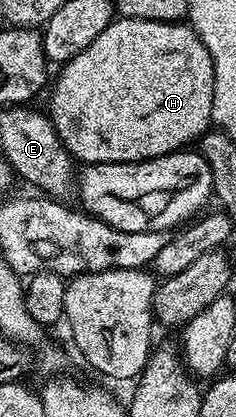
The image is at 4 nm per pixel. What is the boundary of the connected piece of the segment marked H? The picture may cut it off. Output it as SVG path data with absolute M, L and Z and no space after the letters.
M134 16L114 18L107 26L107 30L103 30L103 34L99 34L99 38L91 42L91 46L87 46L85 50L79 50L73 58L66 60L60 65L58 72L61 73L57 76L57 85L53 88L53 97L49 100L47 112L66 148L78 161L85 164L136 164L139 160L166 156L169 152L192 145L189 144L192 140L193 143L200 141L213 124L213 59L207 46L203 46L203 42L197 37L197 31L188 23L172 20L144 20Z

